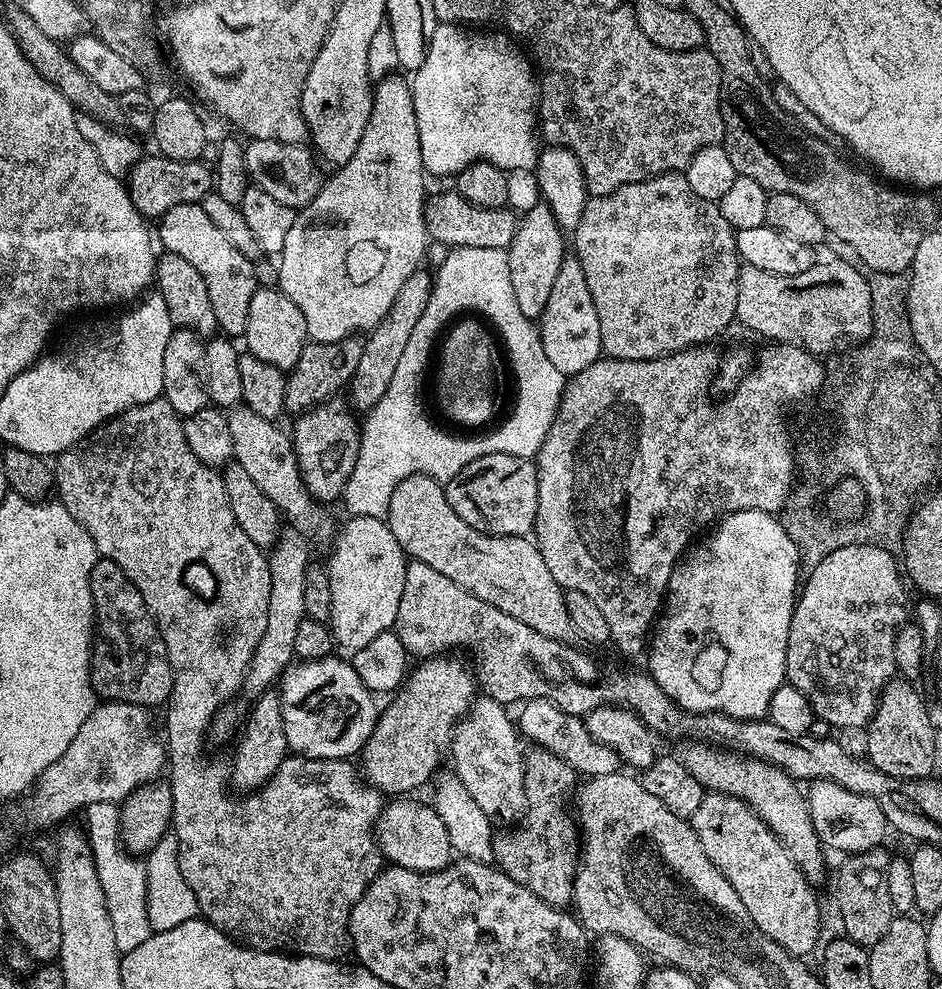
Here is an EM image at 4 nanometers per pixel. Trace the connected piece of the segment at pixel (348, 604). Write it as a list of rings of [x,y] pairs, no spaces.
[[[365,516],[348,518],[344,529],[335,533],[330,547],[332,557],[326,560],[326,567],[330,594],[334,598],[330,621],[332,638],[339,647],[341,644],[347,650],[355,650],[395,625],[402,586],[406,586],[408,560],[387,523]]]

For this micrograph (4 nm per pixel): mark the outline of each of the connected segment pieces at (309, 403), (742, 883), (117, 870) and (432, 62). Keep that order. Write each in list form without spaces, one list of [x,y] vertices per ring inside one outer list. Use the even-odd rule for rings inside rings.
[[[349,338],[333,344],[309,342],[304,345],[302,358],[287,373],[286,398],[284,410],[289,417],[303,416],[311,408],[317,408],[337,395],[336,391],[347,389],[352,381],[354,370],[358,370],[358,361],[362,358],[363,339]]]
[[[709,791],[702,798],[698,805],[698,810],[690,818],[690,823],[694,834],[698,834],[698,842],[702,842],[702,850],[706,850],[706,858],[722,870],[726,882],[738,890],[738,898],[742,898],[742,906],[750,914],[750,918],[778,946],[782,946],[792,956],[801,958],[807,957],[807,952],[812,952],[821,943],[820,940],[820,904],[816,901],[816,896],[812,893],[813,885],[800,873],[800,868],[786,854],[782,842],[758,818],[755,812],[744,803],[743,800],[726,796],[723,792]]]
[[[89,804],[88,832],[86,839],[92,847],[92,857],[96,863],[96,873],[102,882],[106,896],[106,910],[114,926],[114,942],[123,954],[135,950],[153,934],[150,918],[146,918],[146,874],[147,867],[140,864],[122,847],[120,842],[120,808],[114,804]],[[132,859],[132,860],[131,860]]]
[[[437,23],[430,38],[426,62],[422,62],[410,80],[418,142],[422,146],[424,170],[429,177],[455,177],[456,173],[479,160],[490,162],[509,174],[531,173],[536,167],[538,76],[533,61],[527,55],[524,57],[507,35],[491,36],[488,32],[476,31],[480,30],[459,24]]]

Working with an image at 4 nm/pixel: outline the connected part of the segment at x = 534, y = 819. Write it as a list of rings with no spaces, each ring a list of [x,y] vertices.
[[[533,747],[531,751],[532,753],[527,753],[524,765],[524,789],[528,799],[528,811],[525,812],[523,820],[519,821],[517,828],[520,829],[517,832],[500,830],[504,832],[497,831],[493,835],[495,863],[500,871],[514,878],[514,882],[526,886],[526,890],[538,894],[538,898],[542,898],[547,904],[564,906],[572,899],[572,883],[576,877],[578,863],[578,824],[569,808],[570,797],[578,788],[578,773],[569,764],[562,762],[562,758],[550,754],[545,748]]]

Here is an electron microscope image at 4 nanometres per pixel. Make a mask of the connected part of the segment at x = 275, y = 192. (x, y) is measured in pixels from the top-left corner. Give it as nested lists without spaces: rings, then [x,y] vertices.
[[[249,139],[244,144],[244,157],[249,181],[255,187],[266,190],[270,198],[282,202],[282,206],[290,206],[297,210],[305,208],[319,194],[326,179],[325,173],[320,173],[321,165],[313,149],[304,144]]]

